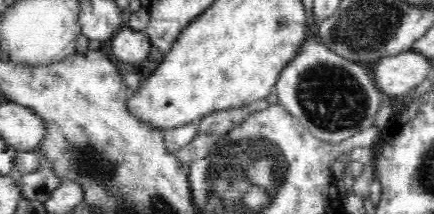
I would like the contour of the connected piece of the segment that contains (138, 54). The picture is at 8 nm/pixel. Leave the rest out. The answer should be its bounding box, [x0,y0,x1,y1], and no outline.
[106,27,152,66]

